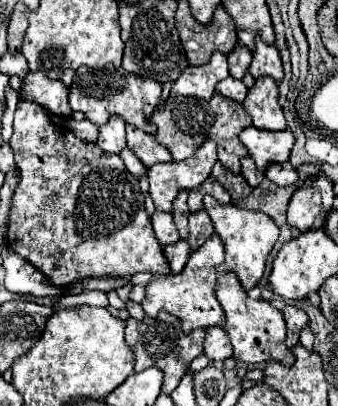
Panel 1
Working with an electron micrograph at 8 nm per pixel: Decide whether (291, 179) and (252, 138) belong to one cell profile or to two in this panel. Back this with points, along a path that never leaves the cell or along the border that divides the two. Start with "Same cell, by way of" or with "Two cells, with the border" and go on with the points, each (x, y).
Two cells, with the border (265, 174), (267, 172), (267, 169), (269, 168), (269, 165), (272, 165), (273, 163), (281, 164), (289, 162)

